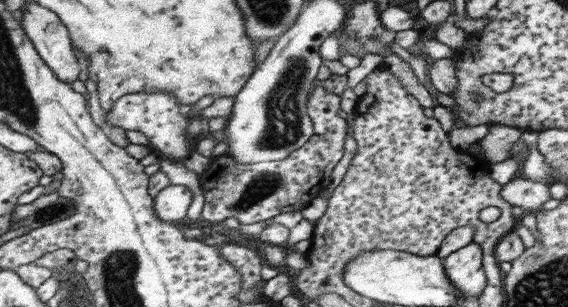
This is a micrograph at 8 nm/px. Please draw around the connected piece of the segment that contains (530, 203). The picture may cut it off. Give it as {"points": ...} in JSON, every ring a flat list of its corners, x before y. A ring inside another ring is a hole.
{"points":[[514,178,501,185,501,198,512,206,520,207,525,213,537,212,550,199,546,184,529,179]]}

